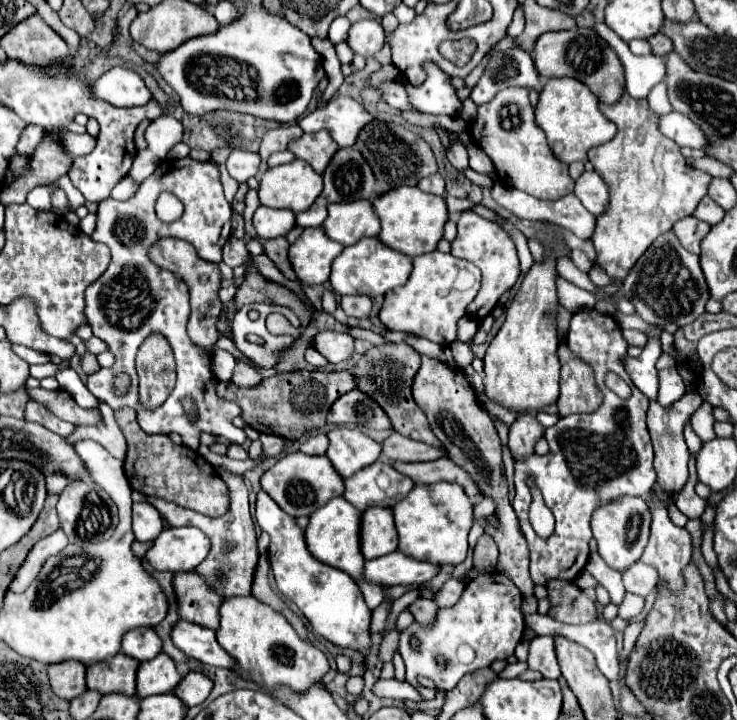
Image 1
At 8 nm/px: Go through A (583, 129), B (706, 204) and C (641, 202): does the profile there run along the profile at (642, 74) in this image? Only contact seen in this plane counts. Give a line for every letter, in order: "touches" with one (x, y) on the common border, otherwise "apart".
A: apart
B: apart
C: touches (633, 97)

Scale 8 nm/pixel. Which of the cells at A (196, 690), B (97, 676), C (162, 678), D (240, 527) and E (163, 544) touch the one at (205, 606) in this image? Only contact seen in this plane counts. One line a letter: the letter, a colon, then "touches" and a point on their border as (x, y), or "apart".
A: apart
B: apart
C: apart
D: touches (207, 585)
E: touches (183, 571)

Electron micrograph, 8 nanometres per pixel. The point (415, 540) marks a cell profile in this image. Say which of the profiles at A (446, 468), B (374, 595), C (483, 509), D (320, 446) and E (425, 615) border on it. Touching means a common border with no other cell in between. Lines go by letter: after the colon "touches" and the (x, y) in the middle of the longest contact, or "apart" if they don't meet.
A: touches (448, 482)
B: apart
C: touches (472, 512)
D: apart
E: apart

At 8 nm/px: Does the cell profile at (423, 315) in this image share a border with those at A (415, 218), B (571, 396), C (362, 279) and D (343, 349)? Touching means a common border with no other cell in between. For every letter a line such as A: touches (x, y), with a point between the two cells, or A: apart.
A: touches (424, 252)
B: apart
C: touches (407, 279)
D: apart

